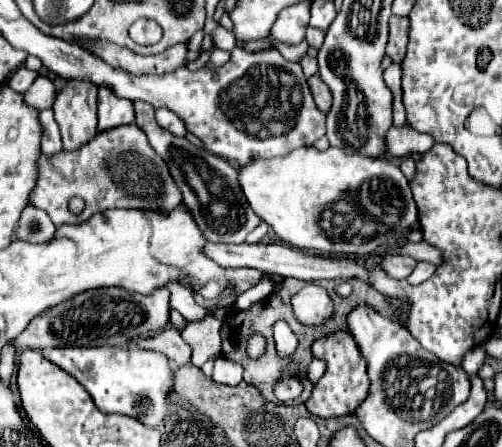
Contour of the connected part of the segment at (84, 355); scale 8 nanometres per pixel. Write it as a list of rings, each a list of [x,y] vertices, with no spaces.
[[[71,347],[51,349],[47,359],[71,373],[89,391],[95,405],[103,413],[129,415],[147,427],[159,427],[169,413],[167,397],[173,391],[173,371],[169,359],[165,359],[161,353],[139,347]]]

